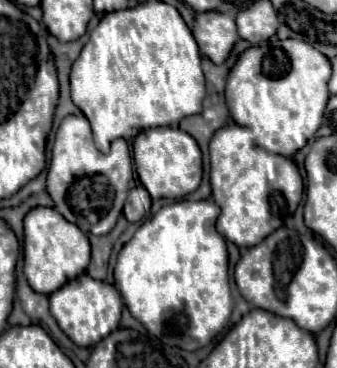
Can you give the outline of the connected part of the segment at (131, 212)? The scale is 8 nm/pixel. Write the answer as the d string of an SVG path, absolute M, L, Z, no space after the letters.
M135 187L127 197L123 215L127 217L129 223L137 223L139 219L143 219L143 215L149 211L149 207L151 207L151 197L147 195L147 191L143 187Z

